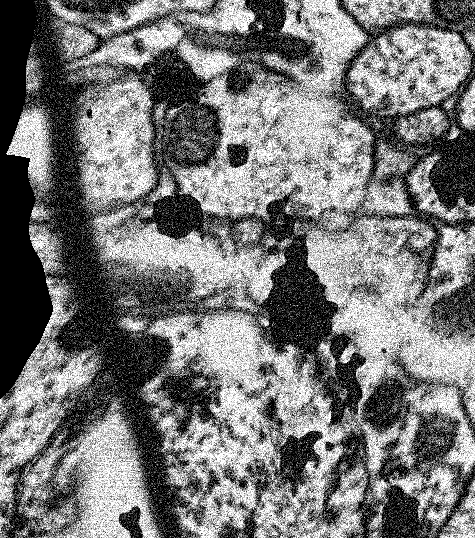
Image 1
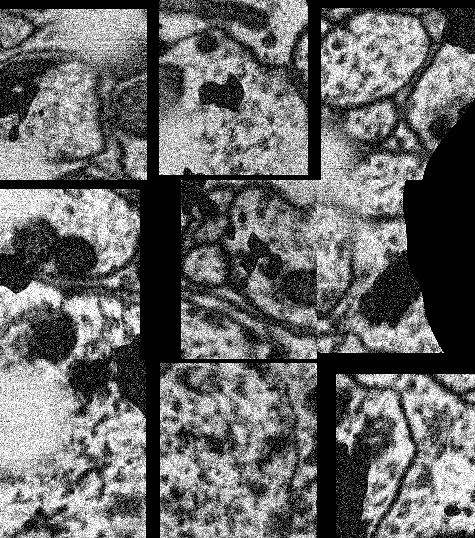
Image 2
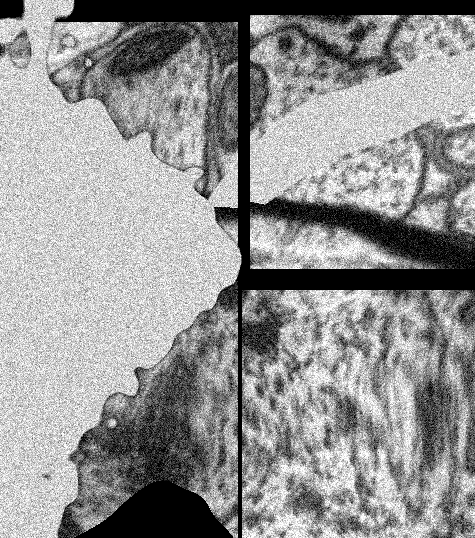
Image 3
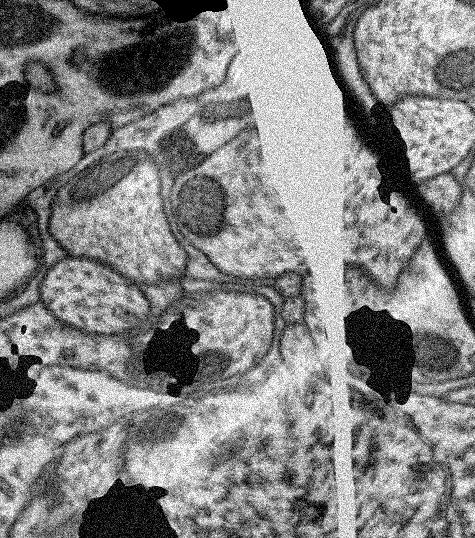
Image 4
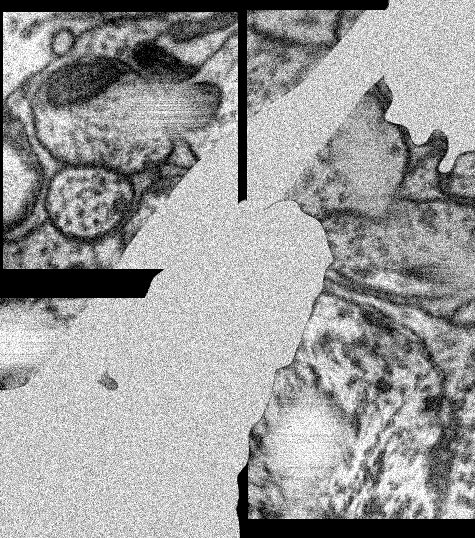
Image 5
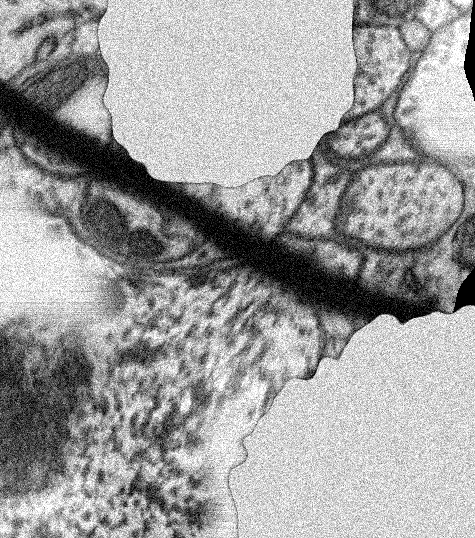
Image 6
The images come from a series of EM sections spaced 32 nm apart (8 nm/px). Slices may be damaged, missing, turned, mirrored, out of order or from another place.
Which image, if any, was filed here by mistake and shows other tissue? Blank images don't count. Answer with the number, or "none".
none

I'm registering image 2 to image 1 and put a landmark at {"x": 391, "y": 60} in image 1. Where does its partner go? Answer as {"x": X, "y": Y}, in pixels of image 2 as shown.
{"x": 350, "y": 46}

